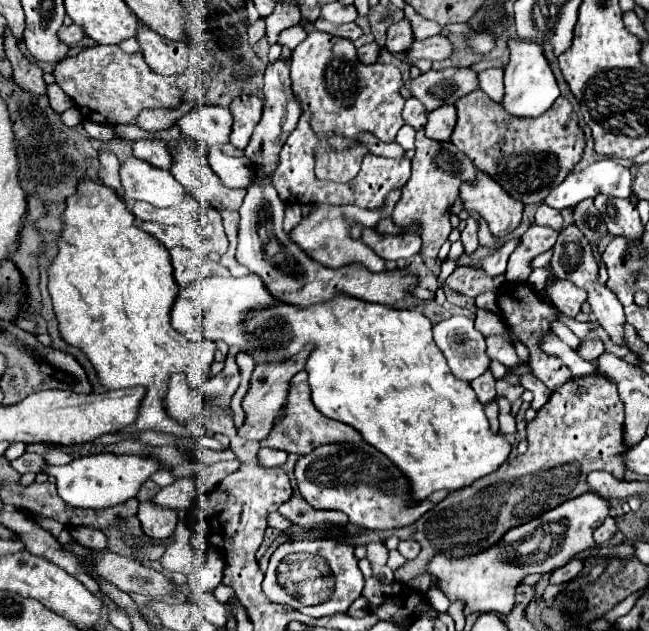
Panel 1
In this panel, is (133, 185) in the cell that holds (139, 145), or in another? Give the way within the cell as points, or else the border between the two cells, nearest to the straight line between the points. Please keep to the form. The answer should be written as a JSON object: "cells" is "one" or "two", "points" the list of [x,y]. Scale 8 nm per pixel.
{"cells":"two","points":[[134,155],[136,158],[144,160],[145,163],[152,164],[153,167],[169,171]]}

